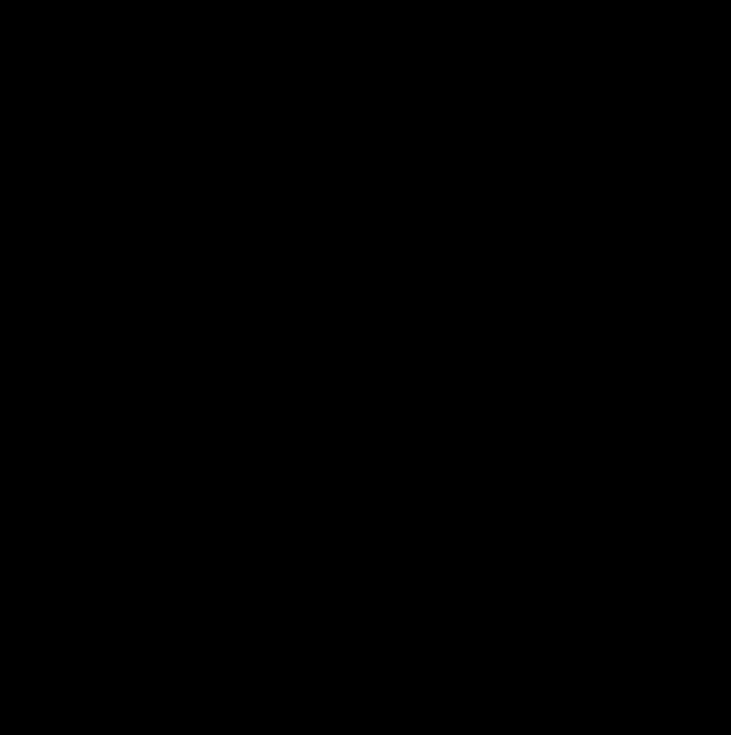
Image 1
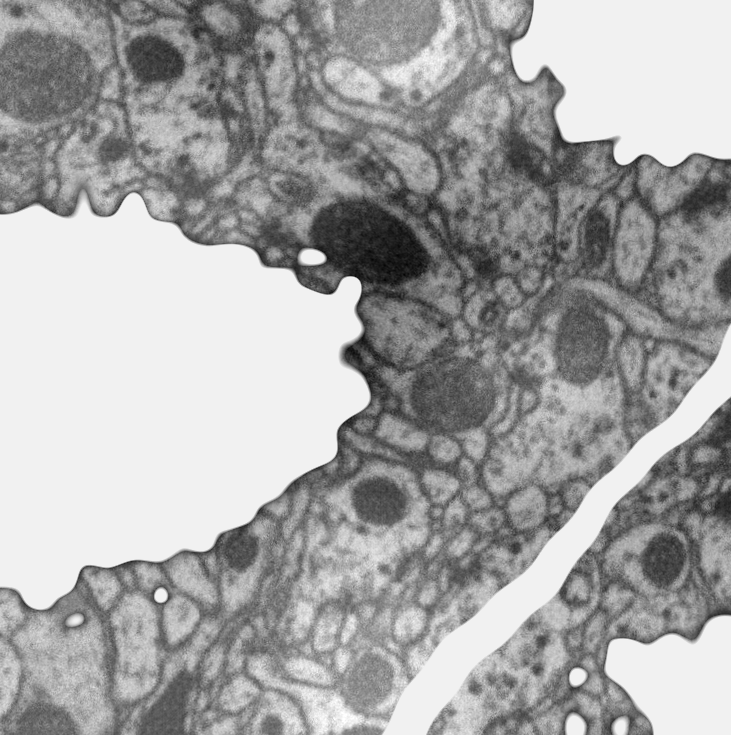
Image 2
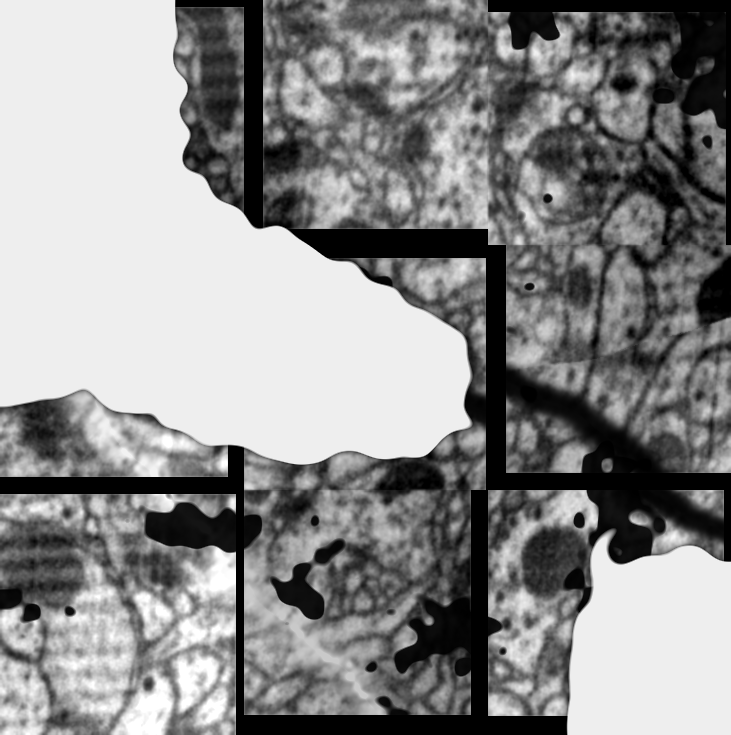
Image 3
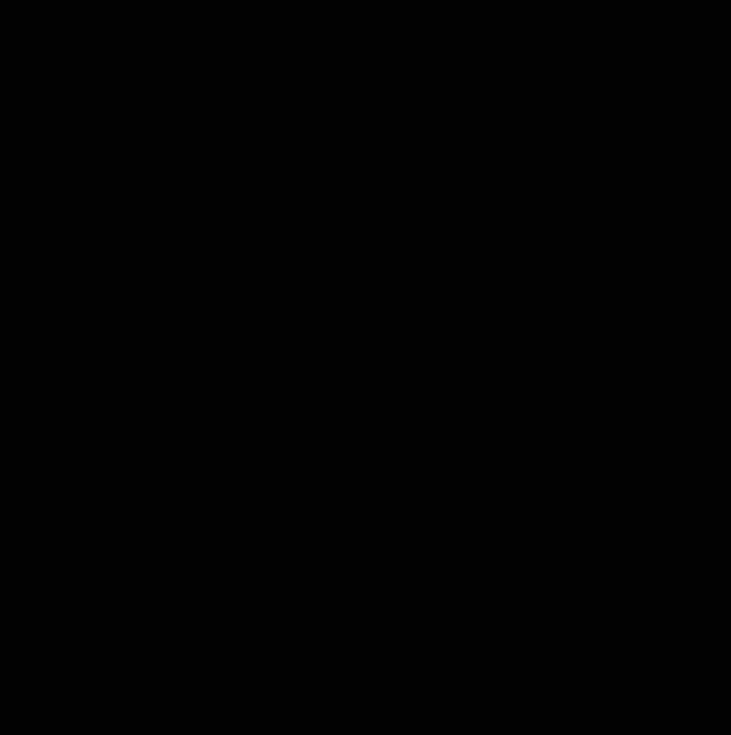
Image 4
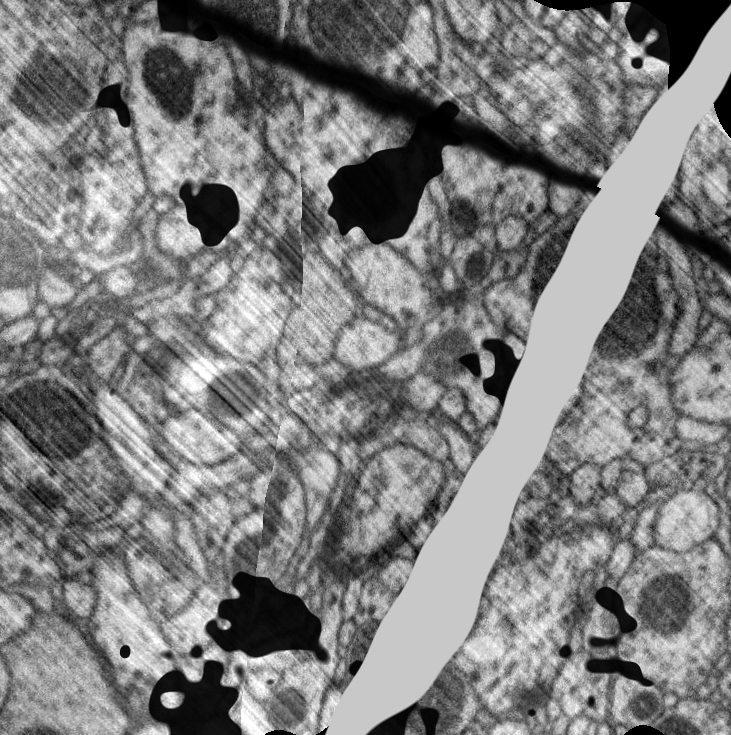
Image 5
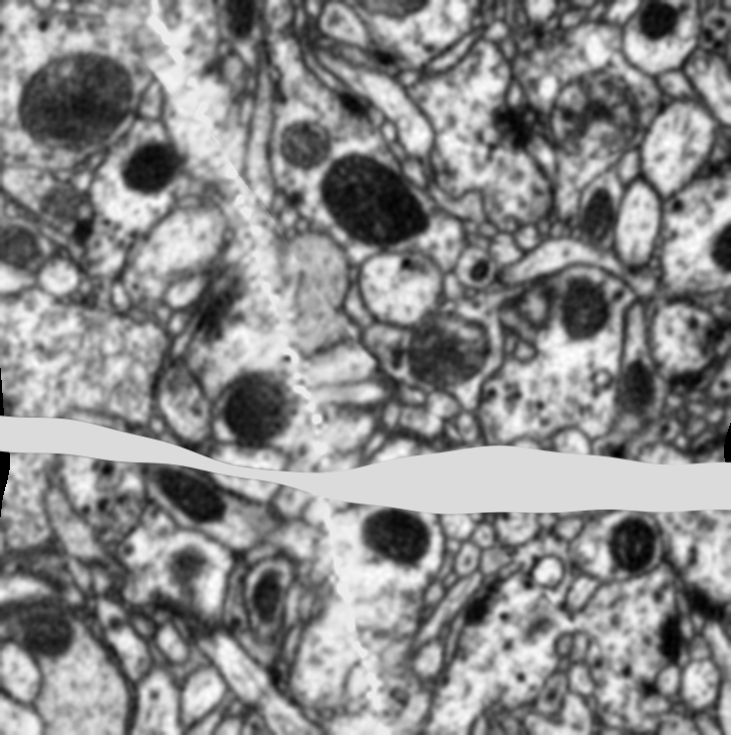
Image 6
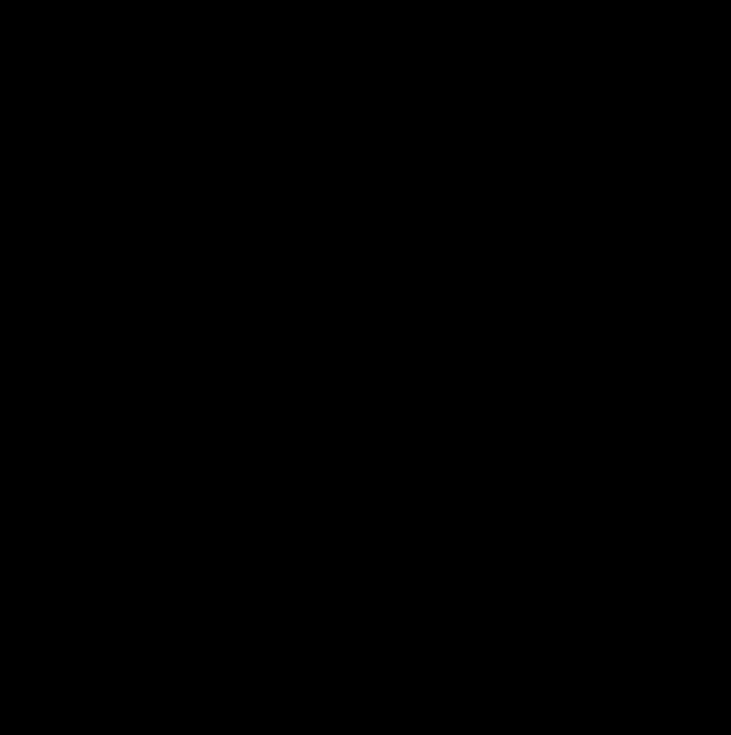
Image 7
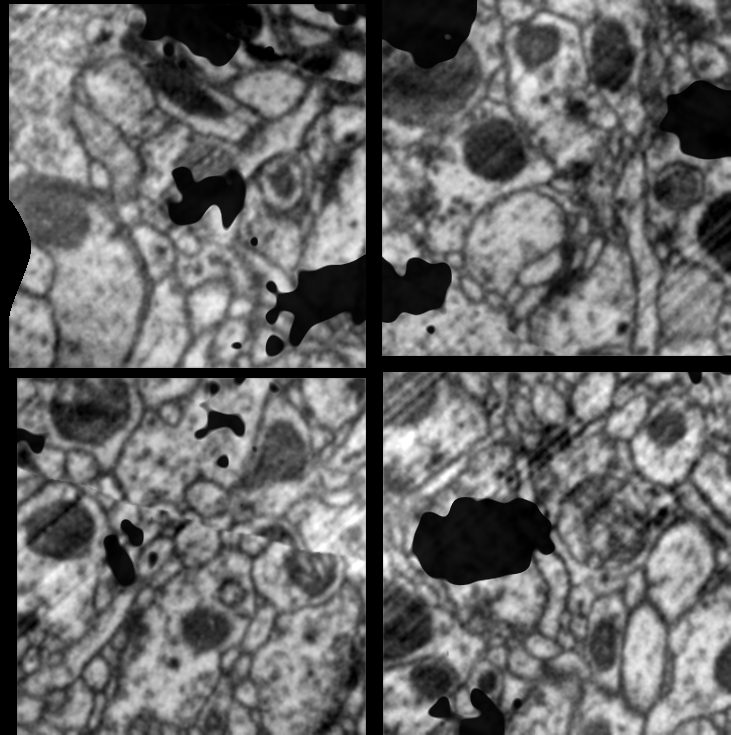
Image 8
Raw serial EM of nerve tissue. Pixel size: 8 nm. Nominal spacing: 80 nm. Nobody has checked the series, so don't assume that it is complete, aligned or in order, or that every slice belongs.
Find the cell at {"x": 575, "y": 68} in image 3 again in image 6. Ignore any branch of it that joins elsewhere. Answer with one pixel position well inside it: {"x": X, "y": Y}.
{"x": 621, "y": 8}

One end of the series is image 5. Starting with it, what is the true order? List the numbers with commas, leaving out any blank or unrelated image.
5, 2, 6, 8, 3

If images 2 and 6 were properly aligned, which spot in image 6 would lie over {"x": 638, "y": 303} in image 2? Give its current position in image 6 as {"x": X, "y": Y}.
{"x": 643, "y": 266}

